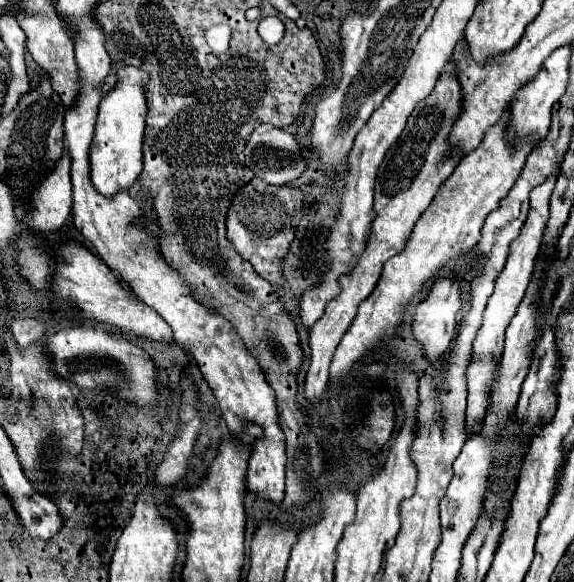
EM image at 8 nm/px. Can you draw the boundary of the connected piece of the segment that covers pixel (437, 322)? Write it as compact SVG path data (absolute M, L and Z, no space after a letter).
M450 276L438 278L428 294L428 298L424 302L420 302L416 306L416 314L414 314L414 336L424 344L426 356L432 360L432 364L440 364L440 356L444 356L444 352L448 352L452 338L456 336L456 314L460 310L460 290L458 290L458 282L452 280Z

